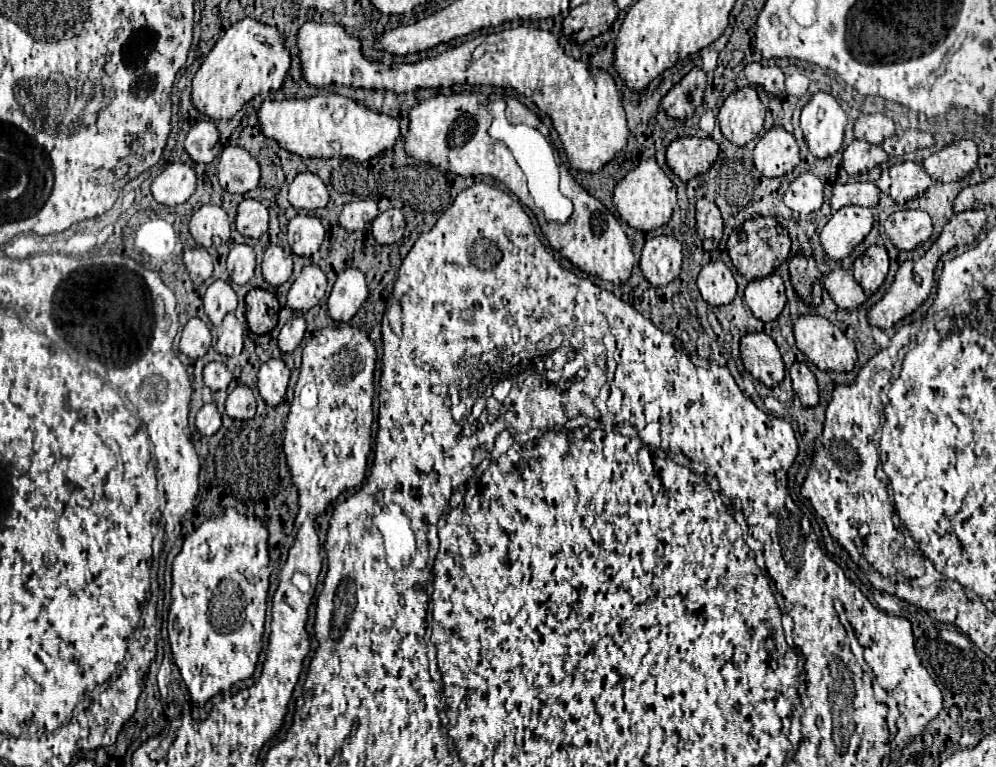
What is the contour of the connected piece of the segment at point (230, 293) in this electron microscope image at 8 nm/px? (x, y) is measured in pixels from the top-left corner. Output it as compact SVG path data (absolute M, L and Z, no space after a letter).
M214 281L204 293L204 309L214 327L222 323L222 319L236 309L236 293L226 281Z

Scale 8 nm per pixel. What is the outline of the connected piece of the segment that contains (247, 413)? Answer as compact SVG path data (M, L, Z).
M246 385L236 387L226 399L226 415L230 419L246 421L246 419L252 419L254 413L256 413L256 397L252 389Z

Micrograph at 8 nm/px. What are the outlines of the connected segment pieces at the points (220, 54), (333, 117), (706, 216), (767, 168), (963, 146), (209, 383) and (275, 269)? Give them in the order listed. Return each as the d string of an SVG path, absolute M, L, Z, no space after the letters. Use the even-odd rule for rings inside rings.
M246 17L234 23L206 55L204 63L192 79L192 105L210 119L232 119L244 103L256 95L268 95L282 87L290 69L290 53L276 27ZM256 35L268 35L268 43L260 43Z
M336 93L314 95L310 99L266 99L258 107L258 121L264 137L278 141L280 147L300 157L350 157L368 161L392 149L400 139L400 125L394 117L374 113Z
M698 199L696 203L696 231L698 237L704 243L704 251L716 251L718 243L722 239L724 223L720 217L720 209L716 203L710 203L706 199Z
M782 127L770 129L754 147L756 171L764 177L782 177L800 163L798 143L792 133Z
M956 141L942 151L924 159L924 171L940 183L960 181L968 177L978 165L978 147L974 141Z
M208 363L204 367L204 385L212 391L226 391L228 383L232 381L232 373L224 363Z
M268 247L262 259L262 275L270 285L282 285L292 275L292 257L282 247Z

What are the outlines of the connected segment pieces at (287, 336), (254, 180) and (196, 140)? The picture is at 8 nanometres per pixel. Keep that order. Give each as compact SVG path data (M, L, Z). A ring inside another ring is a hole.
M302 317L290 319L290 321L282 327L282 331L280 331L280 335L278 335L278 349L280 349L282 353L292 353L292 351L300 345L300 341L302 341L302 337L304 337L304 331L306 331L306 321L304 321Z
M224 147L218 163L220 187L228 193L248 193L260 183L258 161L242 147Z
M212 121L196 123L184 139L184 149L194 163L210 163L222 151L218 129L214 127L214 123Z

